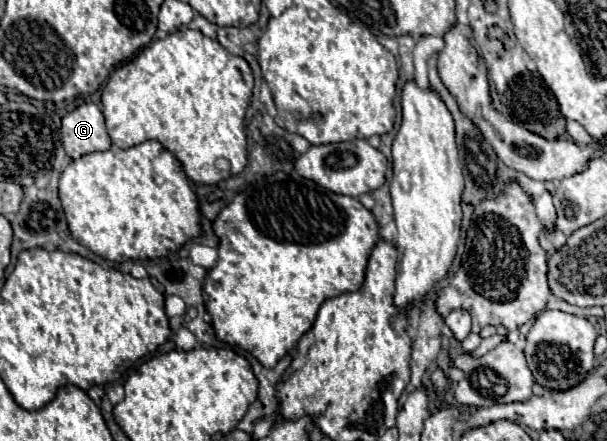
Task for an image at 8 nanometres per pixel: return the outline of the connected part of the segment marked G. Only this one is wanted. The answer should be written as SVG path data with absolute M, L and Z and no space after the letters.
M86 102L76 110L68 112L62 118L60 132L64 150L72 160L90 152L110 150L112 146L112 140L104 126L104 116L100 108L92 102Z

